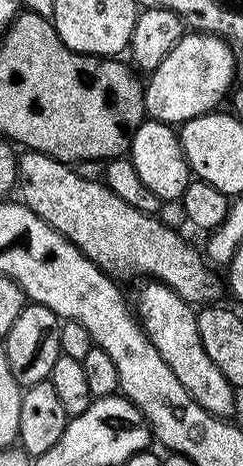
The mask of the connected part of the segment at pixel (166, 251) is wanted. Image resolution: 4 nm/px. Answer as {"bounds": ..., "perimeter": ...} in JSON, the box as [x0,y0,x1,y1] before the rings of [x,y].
{"bounds":[17,150,223,305],"perimeter":[[[26,150],[17,161],[17,182],[19,184],[19,199],[25,206],[47,221],[65,239],[69,239],[81,250],[88,259],[106,273],[114,276],[121,275],[149,275],[150,280],[162,283],[171,288],[182,300],[190,305],[209,305],[216,302],[223,283],[211,271],[213,270],[204,256],[199,254],[177,233],[173,227],[160,223],[157,215],[139,213],[127,201],[115,197],[111,189],[106,187],[100,178],[88,179],[80,175],[80,170],[74,169],[68,163],[60,163],[38,151]]]}

